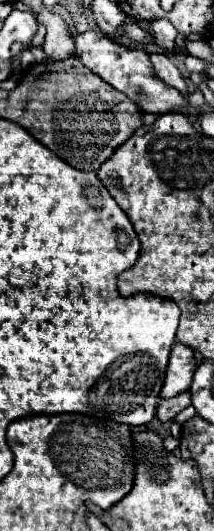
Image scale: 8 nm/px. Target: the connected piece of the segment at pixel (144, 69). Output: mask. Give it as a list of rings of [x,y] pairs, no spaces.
[[[86,30],[86,32],[78,34],[74,38],[74,44],[76,44],[76,56],[82,60],[82,64],[86,68],[90,68],[94,74],[98,74],[102,80],[112,84],[116,90],[126,94],[130,100],[134,100],[140,106],[140,110],[144,110],[148,114],[164,114],[176,106],[188,104],[186,98],[178,90],[166,86],[162,80],[158,80],[154,76],[152,64],[144,50],[120,46],[114,40],[106,38],[100,32],[94,32],[94,30]]]

